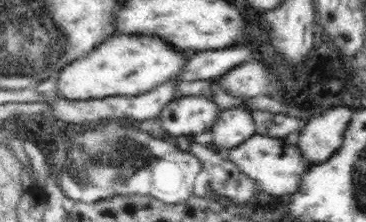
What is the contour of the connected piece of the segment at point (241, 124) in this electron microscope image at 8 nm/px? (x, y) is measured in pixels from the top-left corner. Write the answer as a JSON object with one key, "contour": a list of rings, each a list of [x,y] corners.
{"contour":[[[244,108],[223,110],[213,124],[213,149],[222,152],[227,148],[239,147],[245,140],[256,134],[253,115]]]}

